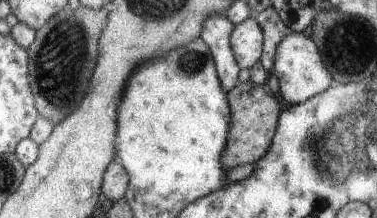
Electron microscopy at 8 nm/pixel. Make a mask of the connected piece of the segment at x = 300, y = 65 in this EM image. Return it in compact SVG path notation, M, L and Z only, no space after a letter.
M291 31L280 43L270 74L274 73L278 78L280 97L284 98L288 105L302 103L331 86L332 75L324 66L320 53L315 40L312 37L307 37L303 32Z

